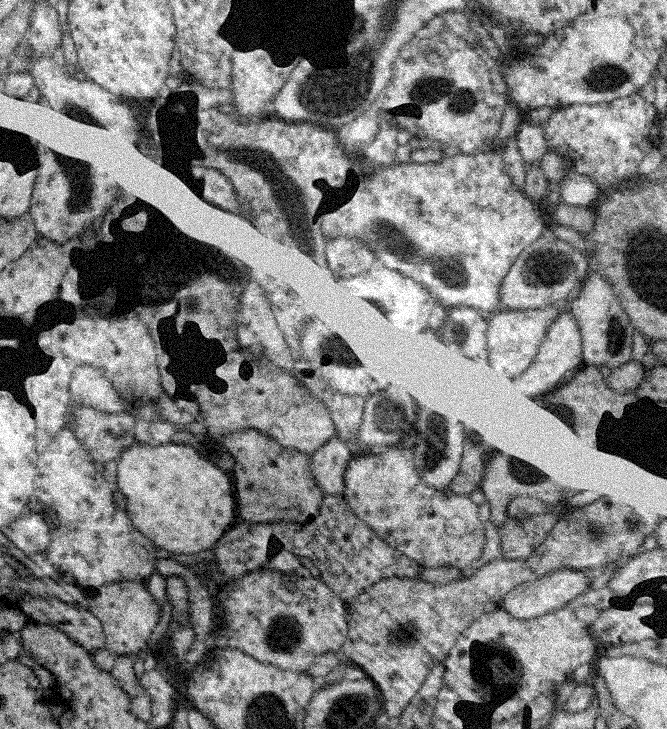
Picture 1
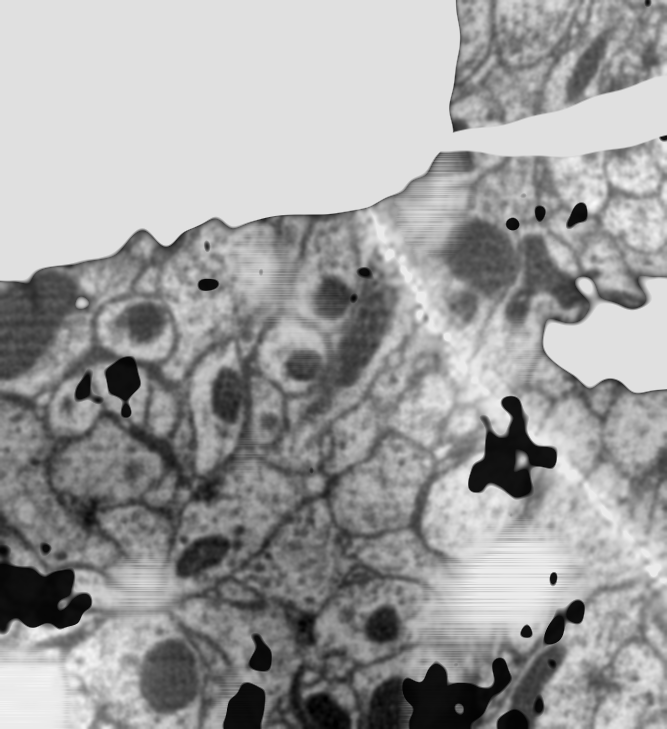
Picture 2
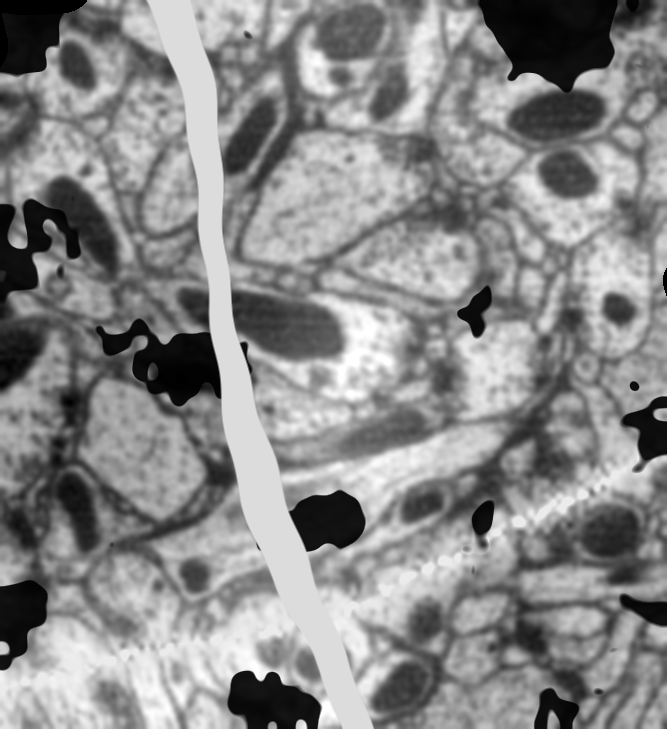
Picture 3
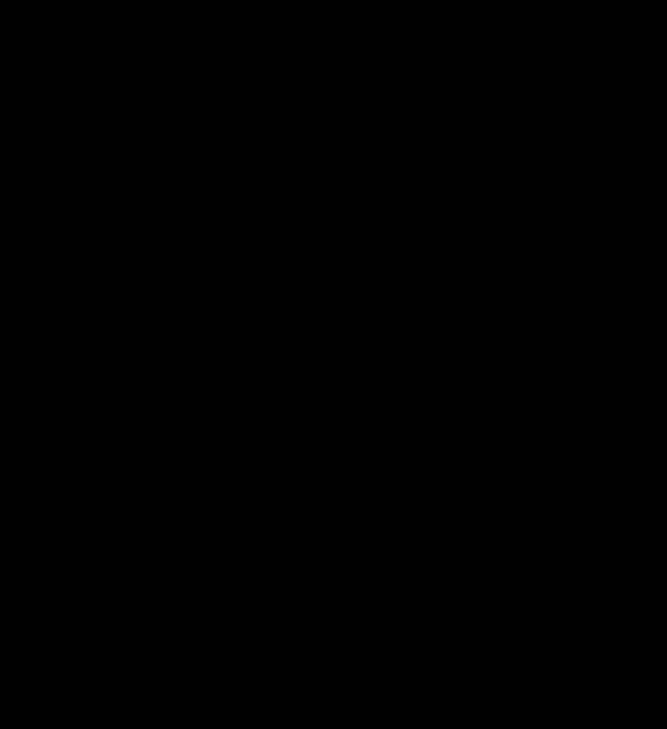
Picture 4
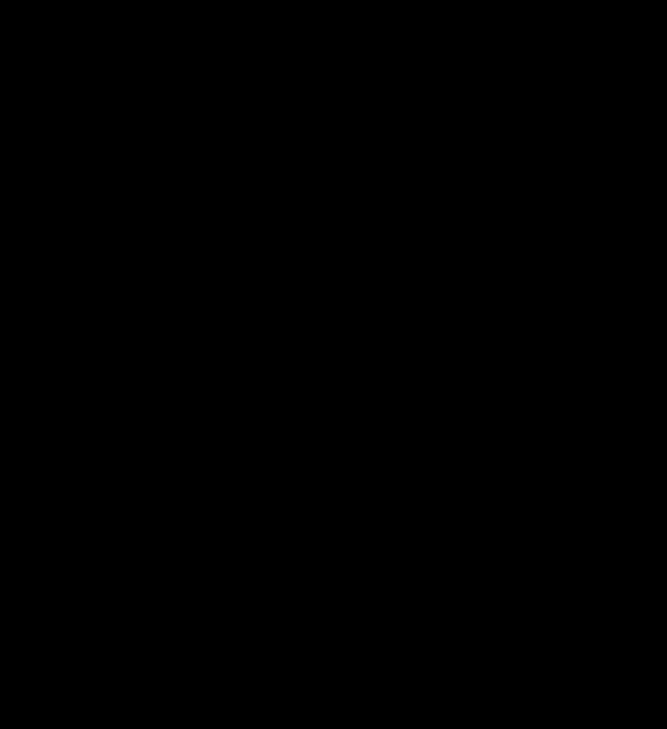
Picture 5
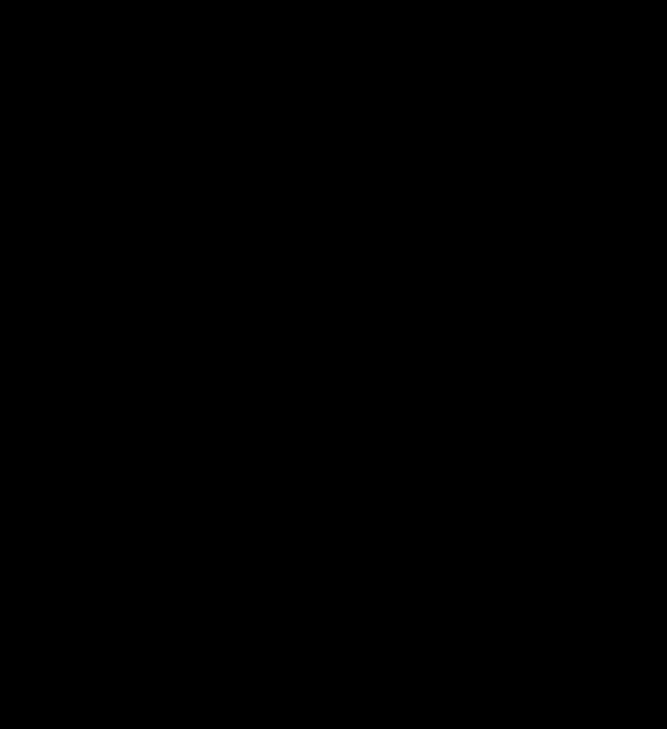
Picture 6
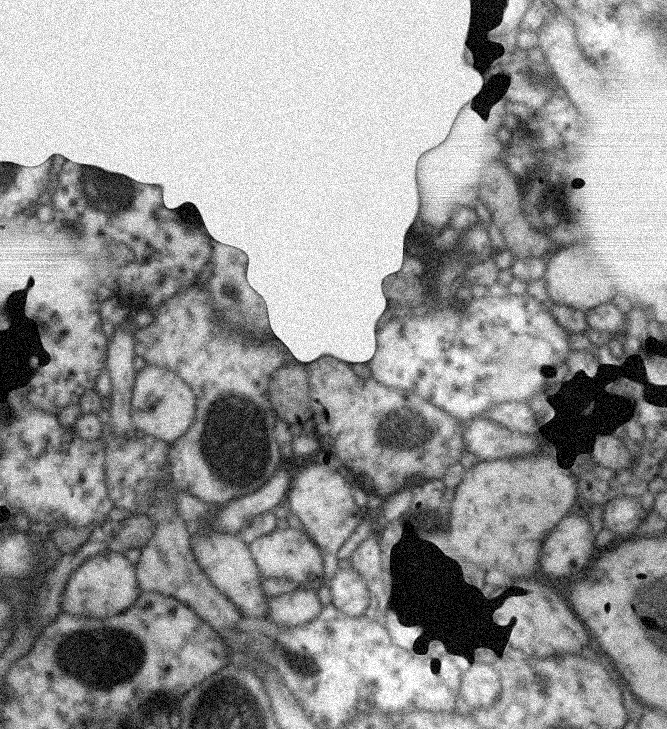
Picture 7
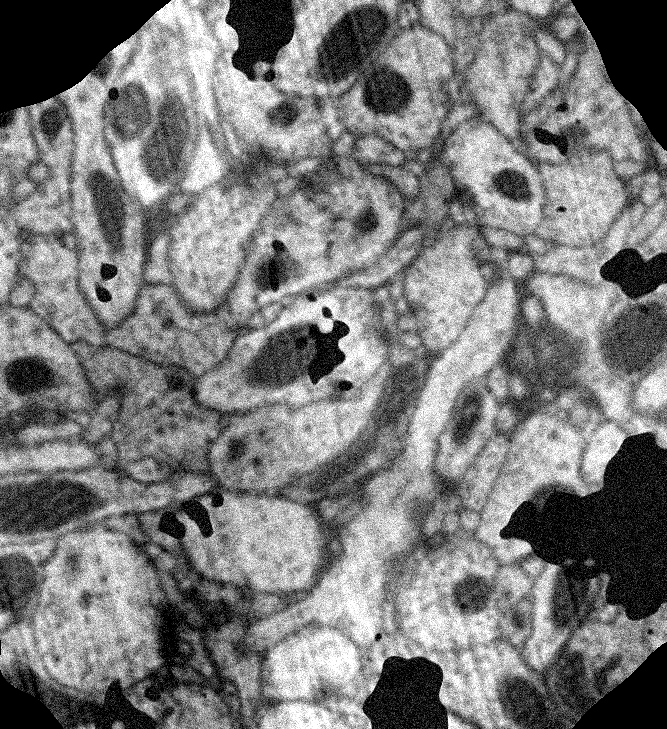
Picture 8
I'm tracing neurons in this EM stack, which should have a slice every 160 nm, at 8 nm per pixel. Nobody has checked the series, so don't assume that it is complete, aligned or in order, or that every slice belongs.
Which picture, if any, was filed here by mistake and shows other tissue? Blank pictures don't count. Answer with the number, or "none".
7

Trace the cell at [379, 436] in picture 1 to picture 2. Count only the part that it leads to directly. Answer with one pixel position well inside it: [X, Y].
[268, 418]

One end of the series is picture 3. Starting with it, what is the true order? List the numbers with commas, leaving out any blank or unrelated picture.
3, 8, 1, 2

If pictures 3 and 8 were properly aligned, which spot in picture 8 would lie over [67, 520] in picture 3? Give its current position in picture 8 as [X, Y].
[217, 650]

